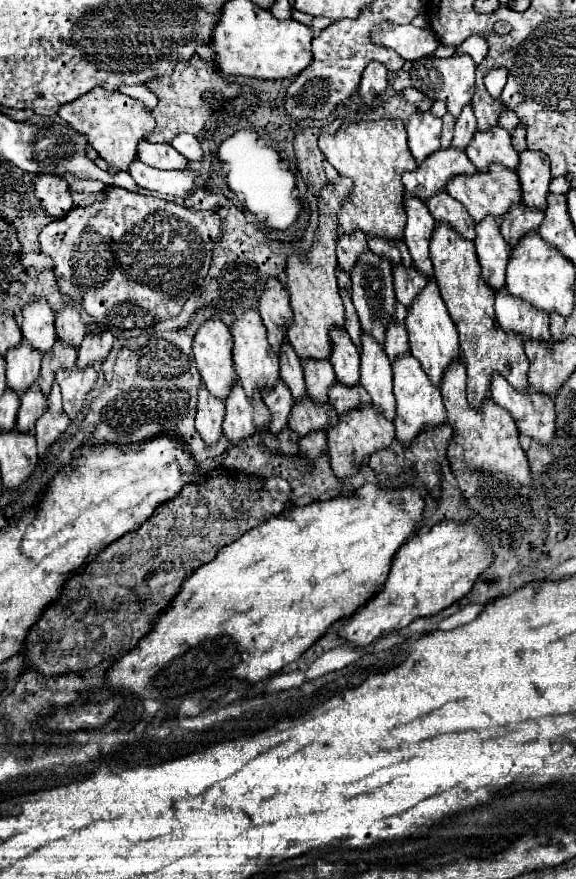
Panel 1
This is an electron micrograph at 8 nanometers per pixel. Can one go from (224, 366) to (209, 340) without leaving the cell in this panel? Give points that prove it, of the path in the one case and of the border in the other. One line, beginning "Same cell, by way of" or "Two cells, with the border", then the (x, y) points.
Same cell, by way of (213, 356)

